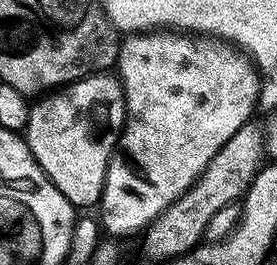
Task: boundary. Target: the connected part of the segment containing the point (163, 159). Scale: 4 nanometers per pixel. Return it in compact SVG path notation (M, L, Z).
M133 33L130 34L130 39L127 38L121 44L121 52L117 54L117 65L115 68L116 74L119 76L121 81L121 88L125 90L125 121L123 124L123 130L120 132L119 135L119 147L120 150L125 150L127 154L129 154L129 159L120 159L120 157L114 157L109 160L109 168L107 169L107 173L105 174L105 184L103 185L103 189L101 190L101 201L99 204L99 210L101 210L101 215L99 214L99 223L102 228L106 232L109 231L113 235L133 235L136 233L144 232L145 228L149 226L150 223L153 222L153 219L159 217L161 213L169 208L169 206L176 201L177 198L180 197L184 191L186 191L190 185L194 181L197 180L199 176L207 169L207 165L211 161L211 157L215 157L215 153L219 153L219 149L227 140L235 134L235 132L242 127L245 123L250 122L251 116L249 115L253 111L253 106L257 103L257 94L261 91L261 83L257 80L257 75L259 76L259 71L256 66L240 50L237 49L230 49L227 47L222 47L223 49L218 49L220 47L218 44L210 43L211 45L202 45L204 43L202 40L194 39L195 41L189 41L190 39L188 36L185 35L174 35L171 33Z

